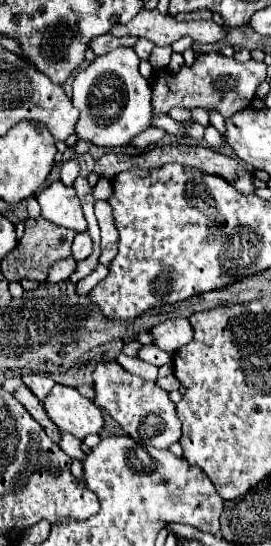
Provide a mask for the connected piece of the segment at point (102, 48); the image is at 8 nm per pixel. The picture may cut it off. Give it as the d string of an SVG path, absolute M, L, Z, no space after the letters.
M108 33L108 35L100 35L92 39L88 43L88 49L92 49L96 55L104 55L116 47L132 47L132 43L136 43L136 37L112 37Z

